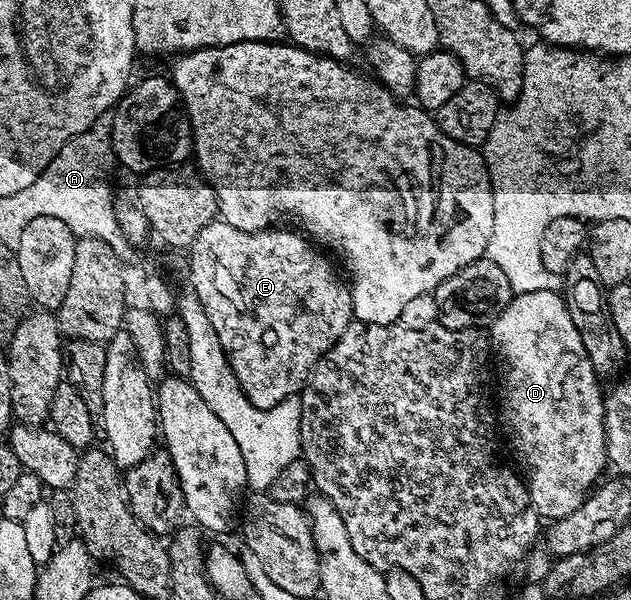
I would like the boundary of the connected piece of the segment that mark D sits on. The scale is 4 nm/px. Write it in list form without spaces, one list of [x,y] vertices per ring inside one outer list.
[[[549,288],[544,292],[526,292],[525,294],[515,295],[508,302],[503,303],[502,309],[490,323],[490,342],[500,353],[500,362],[504,365],[504,387],[500,390],[500,406],[498,402],[498,426],[508,437],[508,442],[512,445],[512,450],[516,453],[518,461],[524,465],[522,469],[522,478],[526,483],[526,489],[532,507],[536,509],[537,514],[544,520],[555,520],[565,518],[570,510],[576,509],[577,505],[588,497],[589,487],[593,485],[592,478],[599,479],[605,463],[608,462],[606,440],[604,438],[604,399],[605,395],[600,392],[599,386],[592,382],[597,381],[598,375],[596,370],[590,364],[590,356],[586,356],[586,348],[582,348],[582,336],[578,336],[578,328],[574,328],[574,320],[570,320],[570,312],[566,308],[563,297],[554,292],[555,289]]]

